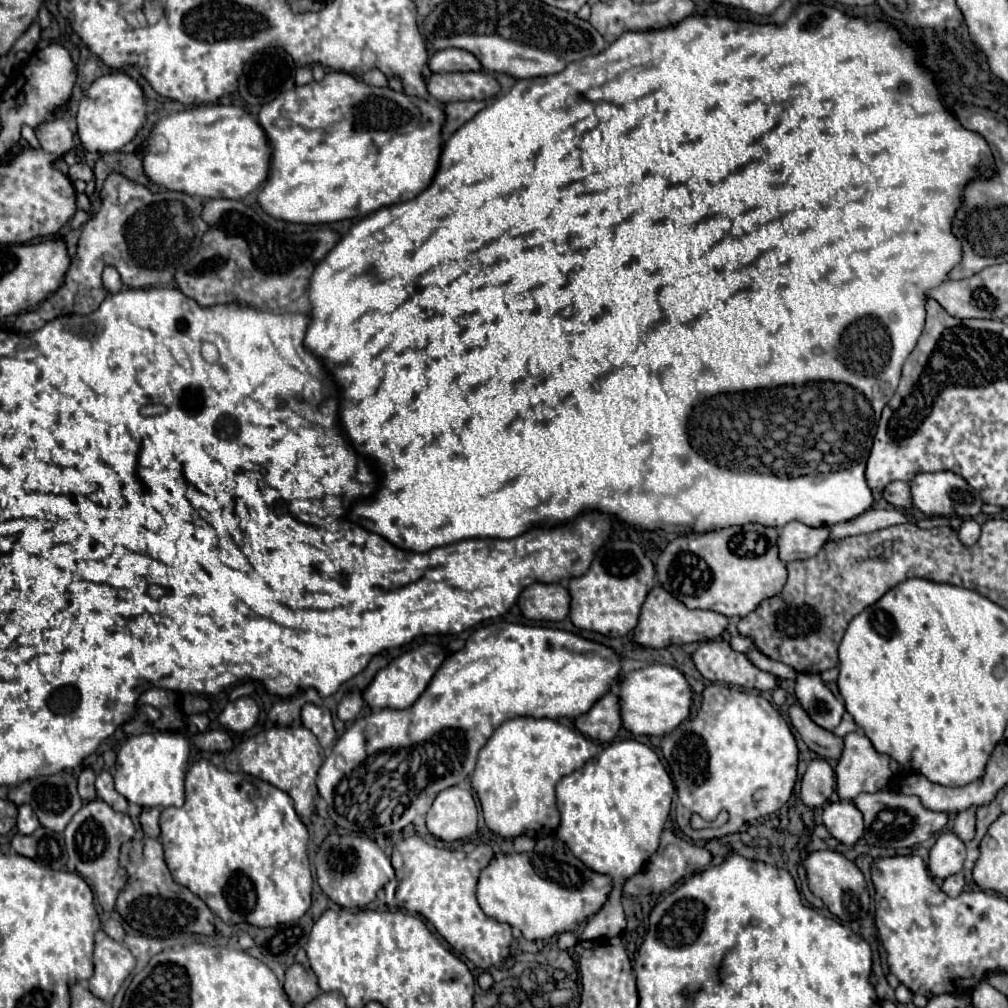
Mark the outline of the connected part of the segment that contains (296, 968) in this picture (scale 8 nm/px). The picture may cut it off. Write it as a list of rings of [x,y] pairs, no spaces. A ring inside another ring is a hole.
[[[293,963],[285,971],[285,993],[293,1005],[305,1005],[319,995],[317,975],[311,967]]]

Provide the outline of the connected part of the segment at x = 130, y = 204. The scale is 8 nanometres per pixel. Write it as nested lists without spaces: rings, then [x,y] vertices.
[[[111,173],[105,179],[99,199],[101,207],[83,227],[65,285],[49,295],[37,309],[21,313],[15,321],[17,331],[31,333],[59,315],[87,315],[95,311],[107,295],[101,285],[101,273],[109,265],[115,267],[123,283],[133,289],[171,285],[175,267],[197,255],[205,231],[209,231],[209,223],[201,217],[203,199],[167,189],[153,193],[121,173]]]

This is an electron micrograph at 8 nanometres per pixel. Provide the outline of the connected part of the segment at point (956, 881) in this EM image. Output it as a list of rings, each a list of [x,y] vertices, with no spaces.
[[[957,873],[957,875],[951,875],[943,881],[943,891],[949,895],[949,897],[957,897],[961,895],[963,891],[963,873]]]

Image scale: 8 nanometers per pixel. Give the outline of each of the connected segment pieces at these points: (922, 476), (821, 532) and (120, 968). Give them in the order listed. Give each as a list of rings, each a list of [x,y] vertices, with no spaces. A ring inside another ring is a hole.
[[[939,471],[939,473],[919,473],[909,483],[913,493],[913,505],[927,517],[961,517],[961,519],[973,519],[981,513],[983,501],[979,493],[959,475],[951,471]]]
[[[791,521],[779,533],[779,557],[787,561],[811,559],[829,541],[831,527],[805,527],[801,521]]]
[[[111,937],[101,939],[95,943],[95,973],[89,979],[89,991],[103,1001],[113,1001],[135,967],[135,957],[123,945],[113,941]],[[111,997],[111,999],[108,999]]]

